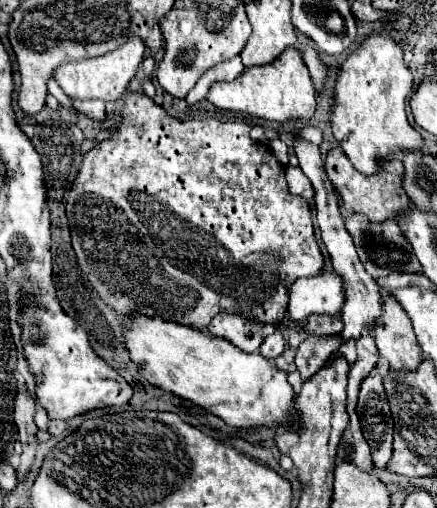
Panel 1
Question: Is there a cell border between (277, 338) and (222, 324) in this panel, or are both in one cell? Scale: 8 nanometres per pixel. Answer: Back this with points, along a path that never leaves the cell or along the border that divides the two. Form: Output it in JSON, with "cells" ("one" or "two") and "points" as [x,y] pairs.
{"cells":"two","points":[[260,354],[260,346],[263,342],[263,339],[266,336]]}

